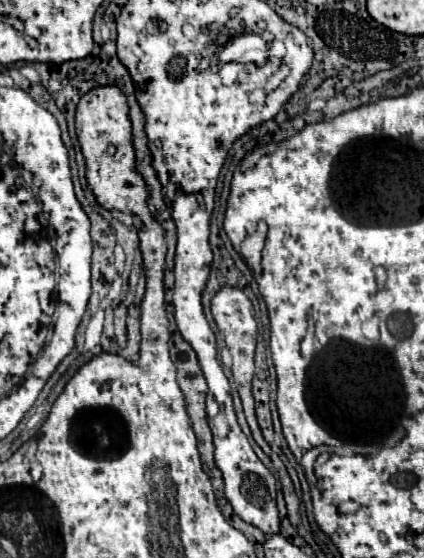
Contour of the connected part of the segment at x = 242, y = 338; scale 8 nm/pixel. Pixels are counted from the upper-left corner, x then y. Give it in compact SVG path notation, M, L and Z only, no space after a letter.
M224 286L220 288L214 296L212 296L212 302L210 302L210 310L212 310L212 316L216 320L216 326L218 330L224 334L224 340L226 340L226 346L232 354L232 376L234 376L234 382L238 386L238 394L240 394L240 400L242 400L242 406L244 406L244 412L246 412L246 420L248 420L248 425L250 430L252 430L252 436L256 440L256 444L270 456L274 468L280 472L280 481L282 485L282 492L284 492L284 498L286 502L294 502L290 504L290 518L300 518L298 516L298 506L300 506L300 500L294 492L293 482L288 475L287 471L284 470L284 464L272 452L271 448L268 448L266 440L262 438L262 432L256 424L256 414L254 414L254 398L252 398L252 392L250 392L250 382L252 382L252 376L254 376L254 348L256 348L257 343L257 330L258 326L254 316L252 316L252 302L250 298L240 290L240 288L234 288L234 286Z

